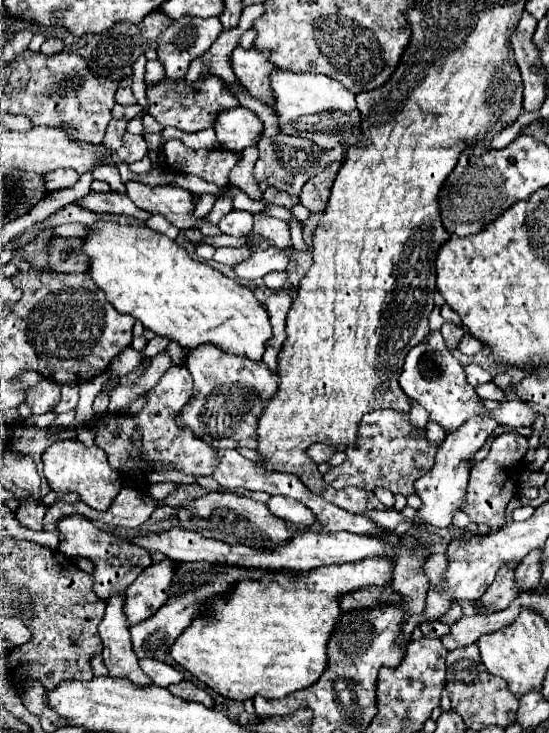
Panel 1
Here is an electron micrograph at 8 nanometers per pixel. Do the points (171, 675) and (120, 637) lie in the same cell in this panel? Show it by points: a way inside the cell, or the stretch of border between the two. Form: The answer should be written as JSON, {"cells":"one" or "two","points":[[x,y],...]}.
{"cells":"two","points":[[139,659],[140,668],[150,677],[150,680],[152,680],[153,685]]}

